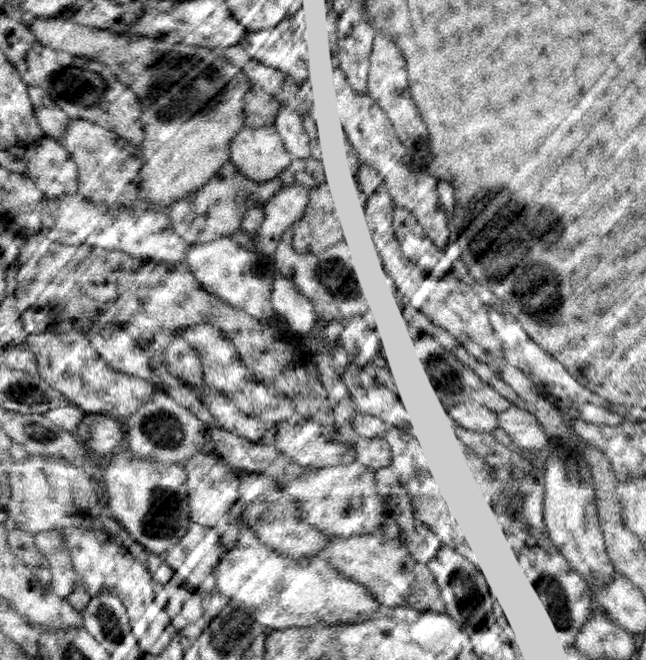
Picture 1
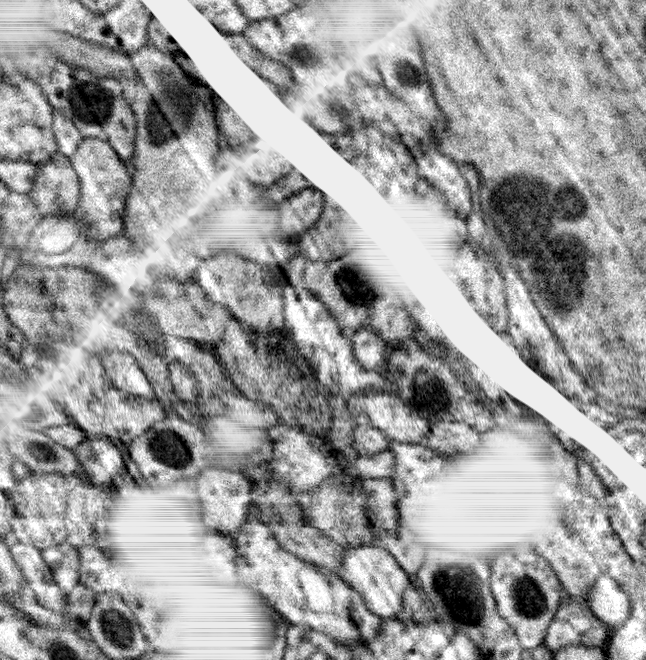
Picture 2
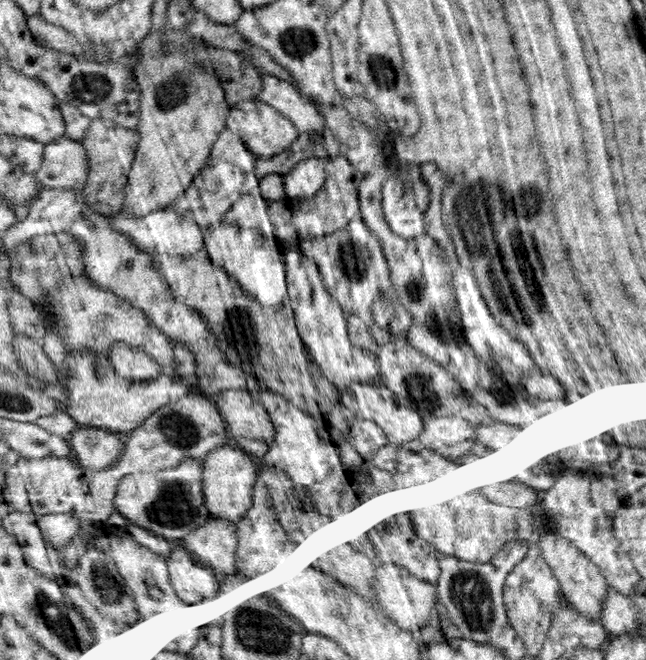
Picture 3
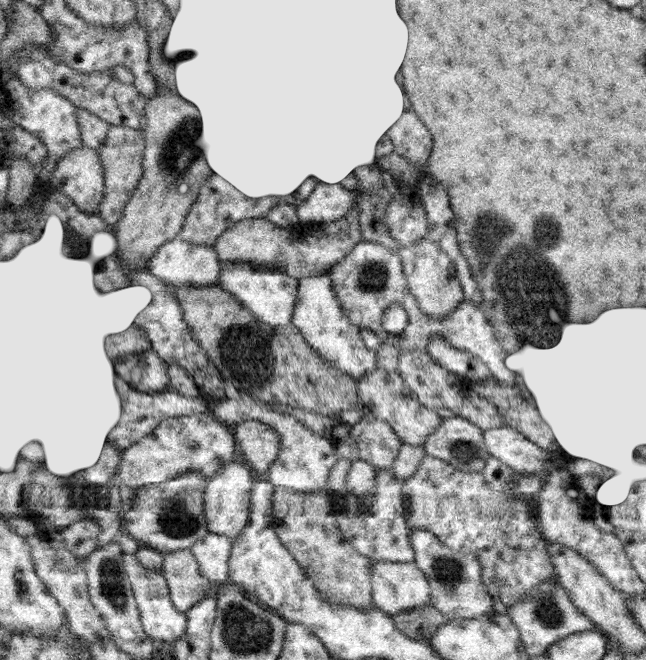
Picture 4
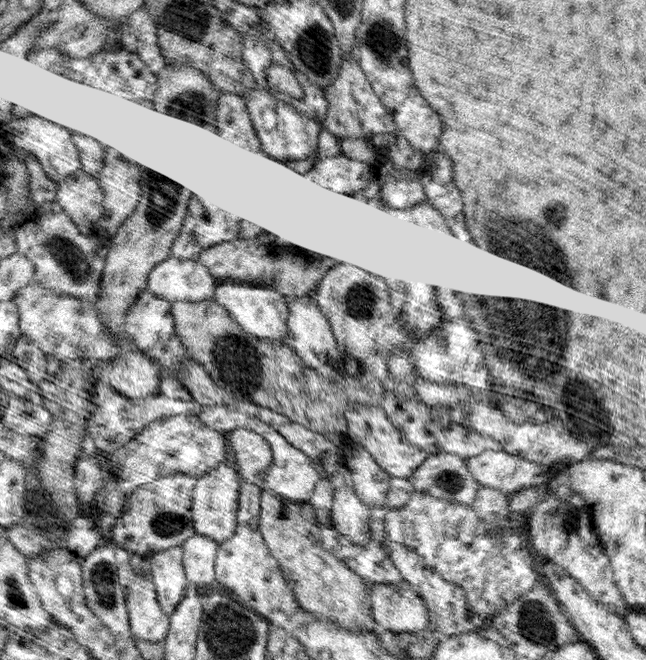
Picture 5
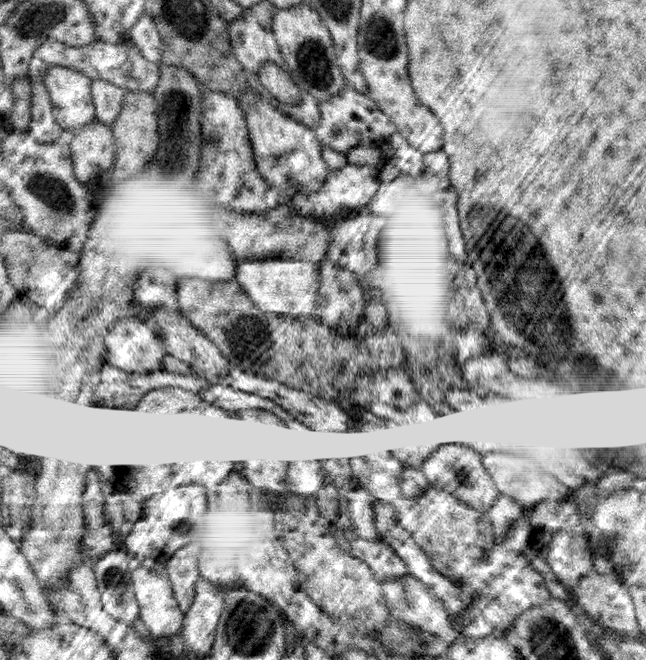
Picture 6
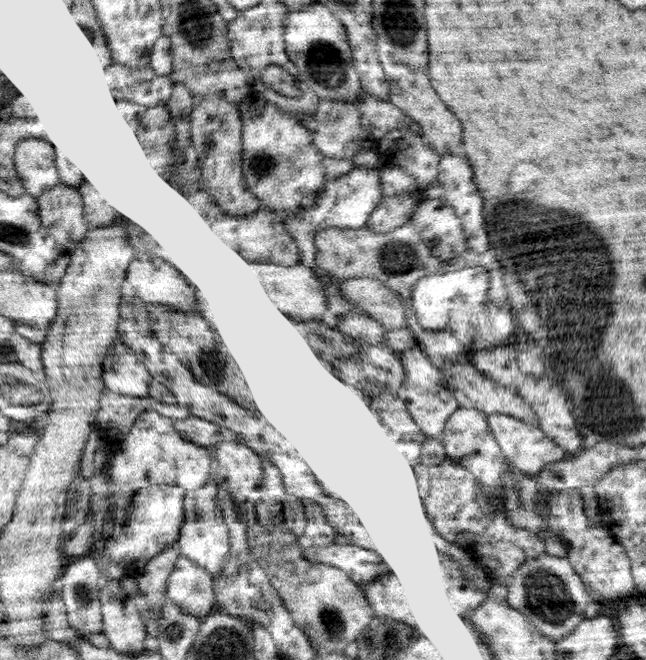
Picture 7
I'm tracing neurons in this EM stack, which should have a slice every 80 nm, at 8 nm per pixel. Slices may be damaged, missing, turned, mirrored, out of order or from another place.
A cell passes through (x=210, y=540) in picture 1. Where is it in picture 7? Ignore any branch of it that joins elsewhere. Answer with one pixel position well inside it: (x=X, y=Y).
(x=192, y=588)

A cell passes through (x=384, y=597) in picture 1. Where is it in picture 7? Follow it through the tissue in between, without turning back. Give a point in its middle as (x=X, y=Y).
(x=398, y=596)

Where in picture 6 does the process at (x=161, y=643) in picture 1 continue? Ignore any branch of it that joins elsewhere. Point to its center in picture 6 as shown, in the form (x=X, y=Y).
(x=159, y=609)

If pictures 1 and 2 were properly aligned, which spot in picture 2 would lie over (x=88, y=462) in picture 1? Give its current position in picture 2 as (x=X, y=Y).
(x=95, y=482)

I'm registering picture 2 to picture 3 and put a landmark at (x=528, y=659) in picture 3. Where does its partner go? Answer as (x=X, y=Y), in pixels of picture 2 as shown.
(x=518, y=651)

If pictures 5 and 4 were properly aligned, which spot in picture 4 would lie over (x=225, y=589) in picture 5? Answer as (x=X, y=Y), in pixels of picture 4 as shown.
(x=238, y=590)

